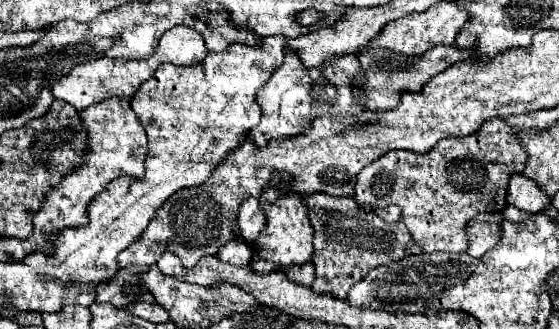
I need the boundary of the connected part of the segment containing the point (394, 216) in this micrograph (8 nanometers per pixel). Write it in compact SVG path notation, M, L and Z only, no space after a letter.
M388 205L386 209L374 209L374 213L380 215L380 217L382 217L384 221L388 221L388 223L400 221L400 209L398 209L396 205Z

